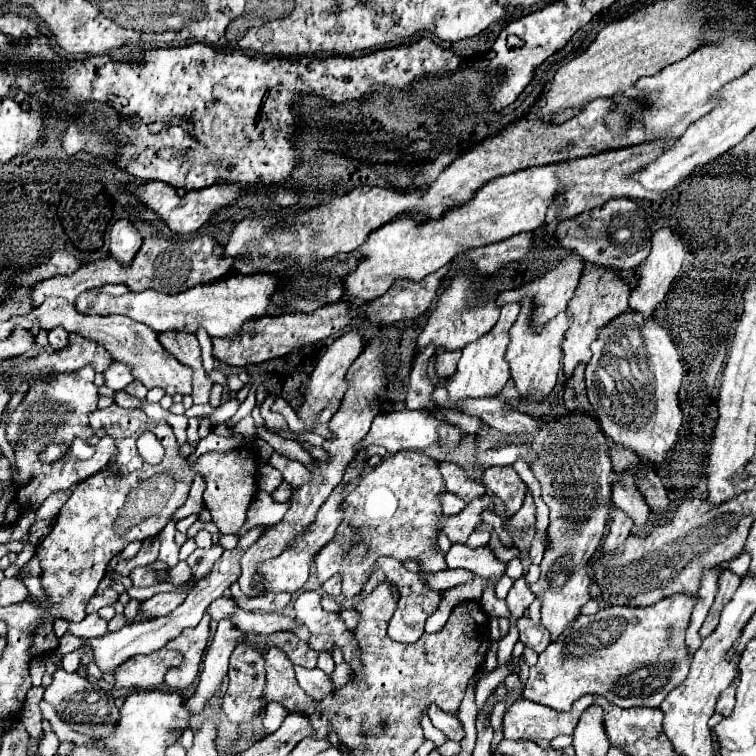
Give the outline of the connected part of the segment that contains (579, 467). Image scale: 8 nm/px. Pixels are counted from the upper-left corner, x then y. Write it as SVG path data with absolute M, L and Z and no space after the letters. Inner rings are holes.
M569 413L565 417L557 417L557 421L541 427L531 439L531 447L539 457L531 469L541 483L541 497L551 511L551 523L547 529L549 545L541 561L541 577L531 585L531 591L543 601L541 623L551 633L551 641L557 641L579 617L579 609L591 599L587 563L605 535L609 517L607 501L611 493L609 473L613 469L605 433L589 415Z

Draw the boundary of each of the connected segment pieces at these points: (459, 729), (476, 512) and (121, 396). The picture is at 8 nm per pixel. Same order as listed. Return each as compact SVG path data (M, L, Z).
M435 705L429 707L429 713L427 713L427 715L429 715L431 723L433 723L439 731L443 731L451 741L461 741L461 739L465 737L463 725L461 725L461 721L459 721L455 715L445 713L445 711L441 711L441 709L435 707Z
M489 495L481 497L481 499L473 499L459 515L455 517L447 517L443 515L441 523L443 523L443 533L449 537L451 543L467 543L467 537L481 525L481 513L483 511L495 511L495 503Z
M125 391L116 392L114 396L115 403L123 408L127 409L141 409L141 400L127 394Z

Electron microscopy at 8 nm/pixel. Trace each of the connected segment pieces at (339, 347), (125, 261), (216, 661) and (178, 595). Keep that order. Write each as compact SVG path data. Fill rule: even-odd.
M349 331L349 333L335 339L329 345L327 353L321 357L321 361L317 363L317 367L315 367L315 371L311 375L311 381L309 381L305 393L303 393L303 403L301 403L299 411L297 411L297 417L303 421L307 431L313 431L317 425L329 423L331 417L337 413L339 401L341 401L341 397L345 393L345 387L347 387L345 373L351 367L351 363L359 357L361 351L363 351L363 343L361 343L359 331Z
M125 219L117 221L111 229L109 235L109 253L113 255L113 259L117 259L121 265L129 265L133 261L133 257L137 255L143 239L139 235L139 231Z
M223 619L219 621L219 627L215 631L213 643L207 649L205 661L203 661L203 671L199 677L199 685L195 695L185 703L185 709L191 715L199 715L205 707L205 703L213 697L215 689L219 687L219 683L223 681L223 677L227 675L227 667L229 667L229 657L231 651L237 645L237 637L241 637L243 633L237 631L231 621Z
M173 591L173 593L159 593L147 601L143 601L139 605L139 613L145 619L157 619L163 615L169 615L169 611L173 611L175 607L179 607L185 599L185 593L181 591Z

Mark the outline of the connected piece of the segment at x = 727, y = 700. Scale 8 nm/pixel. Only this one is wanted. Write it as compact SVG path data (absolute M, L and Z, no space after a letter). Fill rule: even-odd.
M733 681L717 699L717 713L721 715L729 715L733 711L733 705L735 705L735 687L737 687L737 681Z

